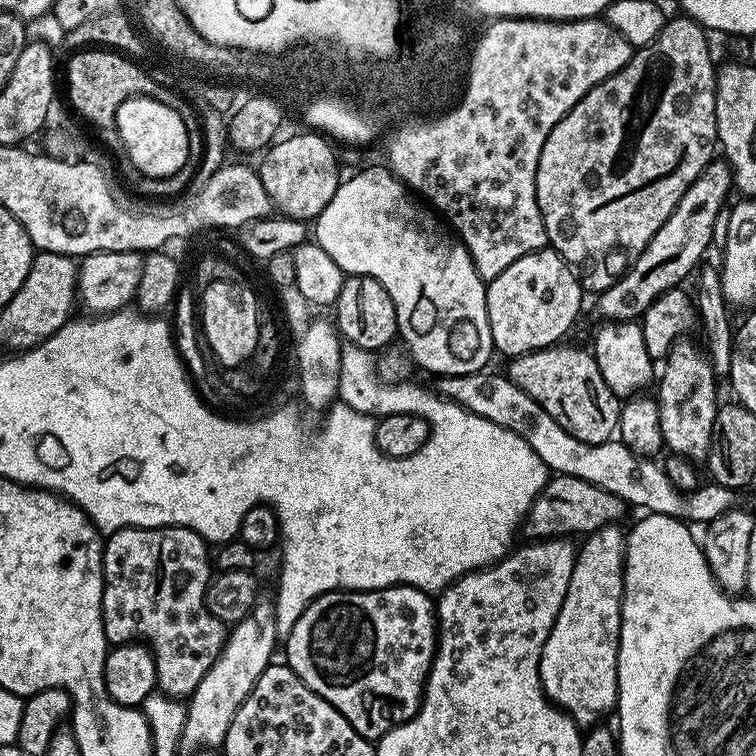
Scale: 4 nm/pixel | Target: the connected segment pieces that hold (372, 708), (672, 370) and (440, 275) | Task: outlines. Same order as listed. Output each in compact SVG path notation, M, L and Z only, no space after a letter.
M394 584L391 588L378 588L375 590L337 590L322 594L318 599L311 600L304 607L304 612L294 622L294 630L286 638L288 644L288 657L286 663L295 672L298 679L303 682L310 690L314 690L330 706L337 708L340 713L362 734L367 740L376 742L380 737L387 734L392 728L399 724L406 723L410 718L416 716L424 699L424 683L428 681L428 672L432 669L432 659L436 657L436 634L438 631L438 621L434 615L434 600L427 592L421 588L414 588L410 584Z
M681 338L672 345L663 361L664 373L659 373L660 392L660 429L664 439L664 448L669 453L685 456L693 462L707 461L712 431L716 421L716 383L718 377L712 371L705 349L692 338Z
M387 167L368 168L364 172L364 176L347 177L346 182L341 182L336 187L334 198L326 207L320 211L320 215L315 217L316 224L315 243L321 244L326 250L326 254L330 254L334 258L334 262L340 264L340 268L346 274L355 274L358 276L369 276L378 282L382 282L382 286L386 286L386 290L390 294L390 298L394 302L394 310L396 311L396 327L399 335L404 336L403 347L409 356L412 357L413 365L417 369L425 368L428 372L433 372L433 377L457 376L458 374L470 374L485 367L484 360L488 360L494 356L492 347L492 335L490 334L490 322L486 319L484 311L484 293L486 291L485 281L479 279L476 275L476 268L470 263L468 252L462 247L459 239L454 238L451 231L446 230L443 223L438 222L435 215L428 216L429 209L412 208L412 200L414 196L411 191L405 189L404 185L399 183L395 176L391 175Z

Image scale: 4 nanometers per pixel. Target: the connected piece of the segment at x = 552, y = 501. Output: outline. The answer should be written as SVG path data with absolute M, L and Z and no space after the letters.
M553 475L548 484L532 499L532 505L527 516L524 517L522 532L528 535L529 541L535 542L545 538L572 538L575 532L584 532L591 534L600 528L607 528L620 522L624 516L626 505L624 500L618 494L612 494L610 490L604 490L602 486L586 482L582 478L573 476Z

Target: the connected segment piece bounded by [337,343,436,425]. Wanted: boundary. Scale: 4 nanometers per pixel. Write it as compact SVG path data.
M345 343L340 351L340 376L337 397L341 403L350 406L373 418L389 416L394 413L418 414L429 425L432 416L426 410L426 398L432 398L435 394L433 389L428 389L412 384L411 381L385 381L378 373L377 357L364 348Z

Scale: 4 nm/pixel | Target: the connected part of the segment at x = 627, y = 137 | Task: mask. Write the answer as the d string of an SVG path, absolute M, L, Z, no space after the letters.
M683 14L678 17L667 19L664 23L663 30L644 48L638 48L633 51L630 62L622 66L610 78L598 82L554 130L550 130L550 138L546 138L546 146L542 146L542 154L538 158L538 170L536 171L536 197L538 198L538 210L544 215L544 229L548 235L548 244L553 252L560 255L565 262L572 267L577 280L580 282L581 289L585 293L593 292L599 294L605 292L614 282L618 282L620 277L627 272L628 267L635 262L646 250L650 238L658 234L662 222L670 218L670 214L678 206L682 194L692 183L702 174L702 170L707 164L712 163L718 152L718 141L716 138L716 74L717 65L712 65L712 52L708 49L708 36L701 24L692 20Z

